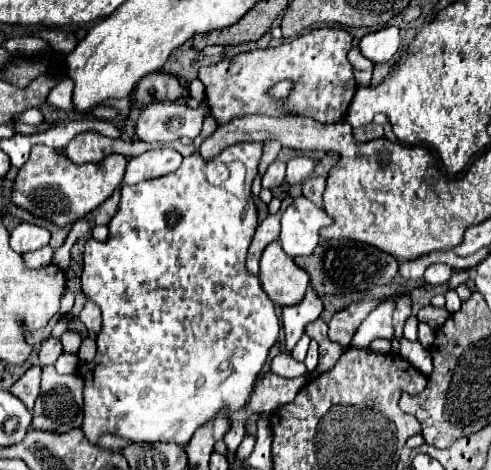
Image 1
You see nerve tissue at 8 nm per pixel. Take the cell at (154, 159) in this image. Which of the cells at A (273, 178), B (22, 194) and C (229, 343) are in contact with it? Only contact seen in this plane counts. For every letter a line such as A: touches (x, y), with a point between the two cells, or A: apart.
A: apart
B: touches (125, 170)
C: touches (154, 177)

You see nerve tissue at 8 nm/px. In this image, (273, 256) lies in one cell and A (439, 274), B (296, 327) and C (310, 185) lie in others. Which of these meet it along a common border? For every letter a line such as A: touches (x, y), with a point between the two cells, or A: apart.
A: apart
B: touches (297, 302)
C: apart

